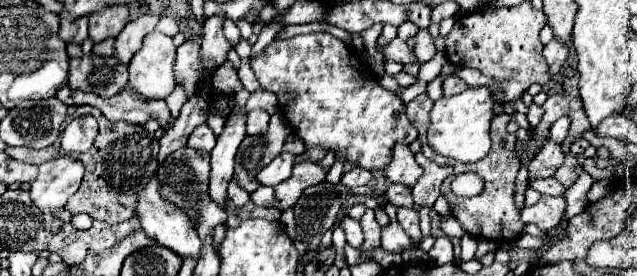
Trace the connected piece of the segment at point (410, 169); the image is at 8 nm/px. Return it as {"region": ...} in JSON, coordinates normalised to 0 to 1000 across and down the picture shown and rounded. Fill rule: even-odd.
{"region":[[[620,525],[617,583],[604,605],[608,656],[648,678],[651,656],[661,641],[661,627],[664,627],[664,612],[655,598],[642,533],[639,525]]]}

